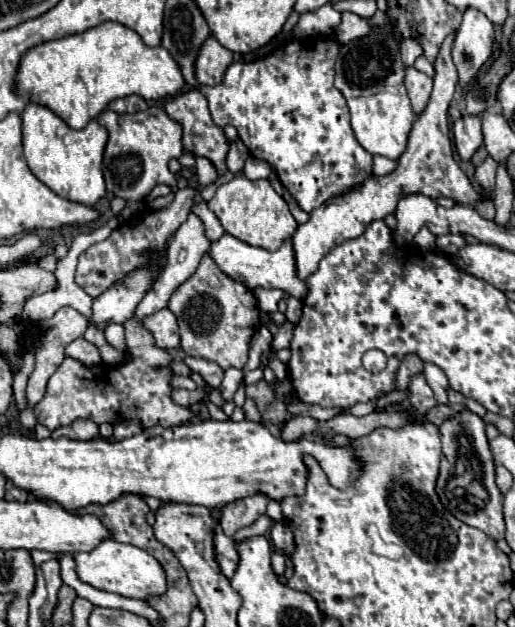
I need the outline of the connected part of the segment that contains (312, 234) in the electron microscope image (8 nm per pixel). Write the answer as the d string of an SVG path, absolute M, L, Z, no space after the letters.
M455 33L447 35L439 55L433 63L435 67L435 77L433 77L433 91L427 107L423 113L417 115L413 129L409 133L409 143L405 153L397 159L397 167L393 173L385 177L375 177L371 175L367 181L363 181L359 187L337 195L329 201L325 201L321 207L311 211L311 219L303 225L293 235L293 247L295 247L295 259L297 259L297 273L301 279L307 279L311 273L315 273L319 261L323 255L327 255L339 241L347 239L357 239L371 221L383 219L385 215L395 213L395 207L401 197L411 195L411 193L423 193L431 199L437 197L451 197L463 205L475 205L479 201L481 193L479 189L467 179L467 175L459 169L459 165L453 159L451 153L451 143L449 143L449 105L457 87L457 69L451 59L451 47L453 47Z

